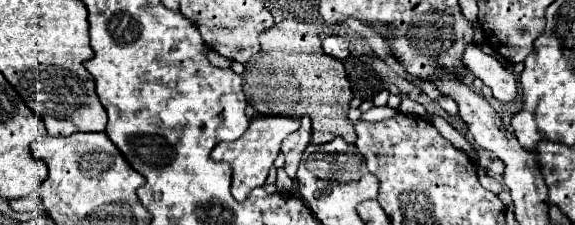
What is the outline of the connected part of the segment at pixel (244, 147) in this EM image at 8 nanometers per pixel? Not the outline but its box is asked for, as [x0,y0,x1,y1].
[210,115,298,201]

